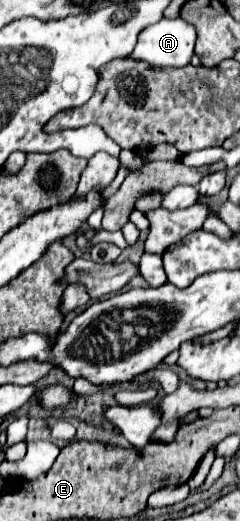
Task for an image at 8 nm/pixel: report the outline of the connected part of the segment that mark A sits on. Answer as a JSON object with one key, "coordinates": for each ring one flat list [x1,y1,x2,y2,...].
{"coordinates":[[163,18,153,26,147,26,137,40,131,54,133,60,147,62,155,68,187,66,193,56,195,28,183,18]]}

